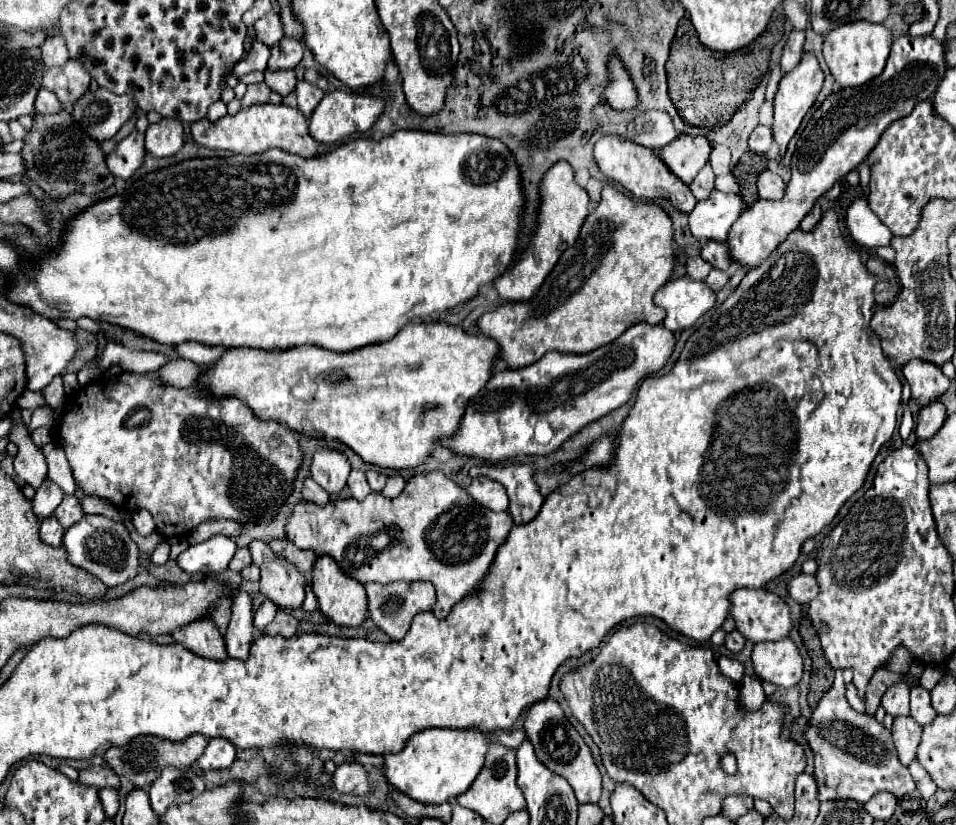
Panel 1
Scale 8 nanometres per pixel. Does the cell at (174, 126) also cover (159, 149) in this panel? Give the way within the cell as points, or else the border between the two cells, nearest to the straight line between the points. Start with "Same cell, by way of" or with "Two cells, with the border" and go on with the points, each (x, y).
Same cell, by way of (170, 148)

